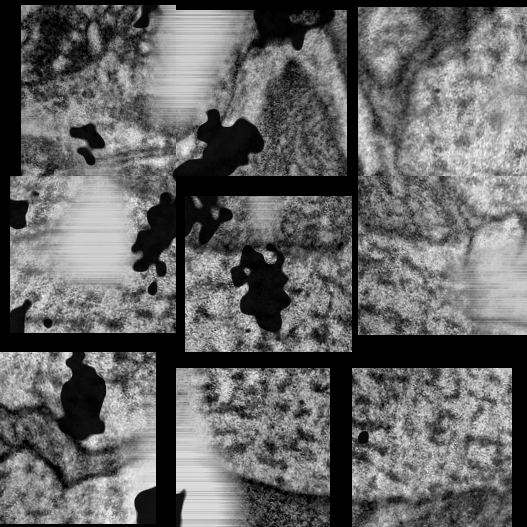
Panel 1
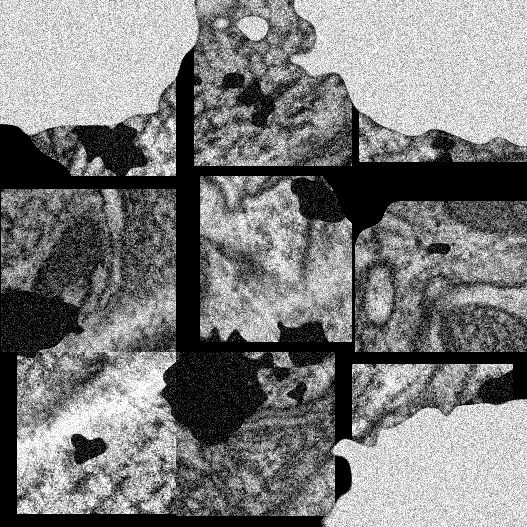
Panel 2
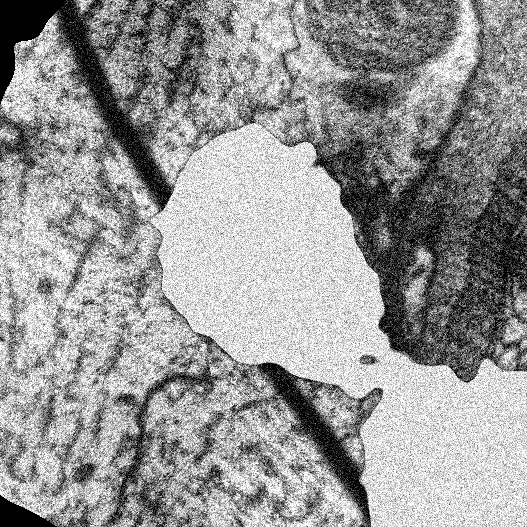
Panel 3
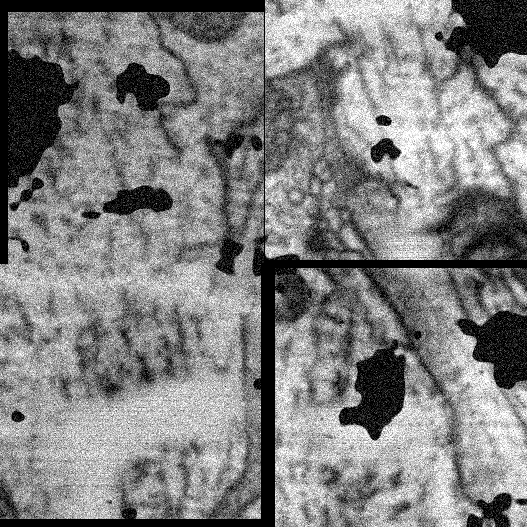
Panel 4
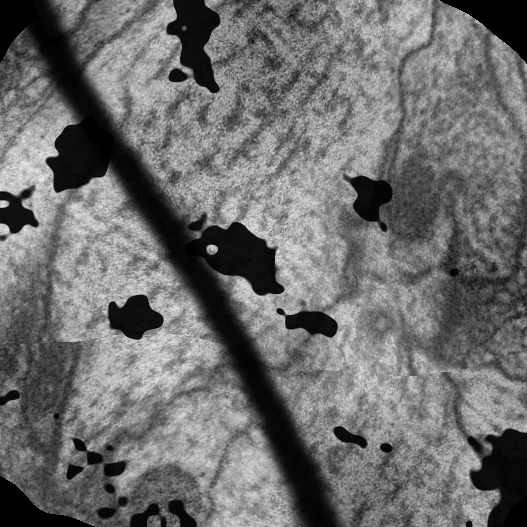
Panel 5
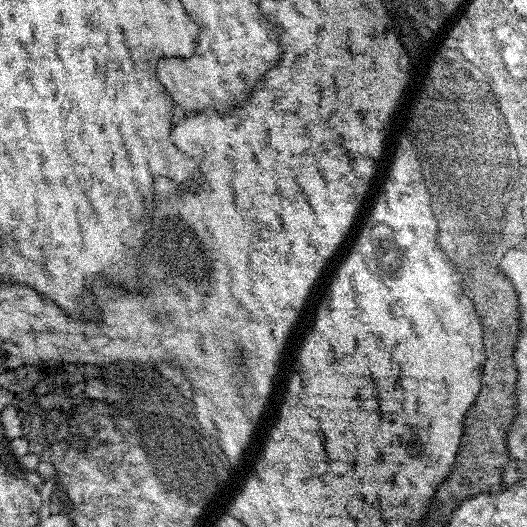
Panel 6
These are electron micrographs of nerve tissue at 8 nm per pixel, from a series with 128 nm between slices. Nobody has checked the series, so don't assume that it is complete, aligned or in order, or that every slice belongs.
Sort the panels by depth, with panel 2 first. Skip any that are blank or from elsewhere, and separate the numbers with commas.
2, 1, 6, 5, 4, 3

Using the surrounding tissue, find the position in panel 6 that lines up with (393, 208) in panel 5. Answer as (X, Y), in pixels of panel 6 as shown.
(195, 446)

